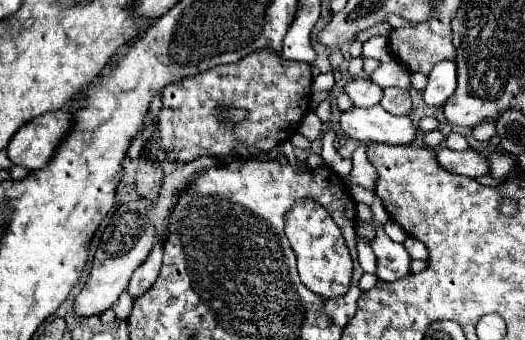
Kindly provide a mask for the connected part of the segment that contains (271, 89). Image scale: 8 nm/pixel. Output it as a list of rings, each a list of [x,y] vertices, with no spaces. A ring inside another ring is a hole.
[[[259,50],[235,64],[221,64],[193,78],[167,86],[163,90],[163,110],[157,126],[159,144],[167,152],[167,162],[187,164],[199,156],[237,158],[235,151],[237,146],[257,152],[269,152],[273,146],[287,142],[293,136],[295,128],[299,128],[303,116],[309,112],[309,104],[311,104],[309,88],[311,88],[311,66],[303,62],[283,60],[279,54],[271,54],[271,50]],[[217,106],[237,106],[237,108],[245,108],[249,114],[243,124],[223,128],[215,116]]]

